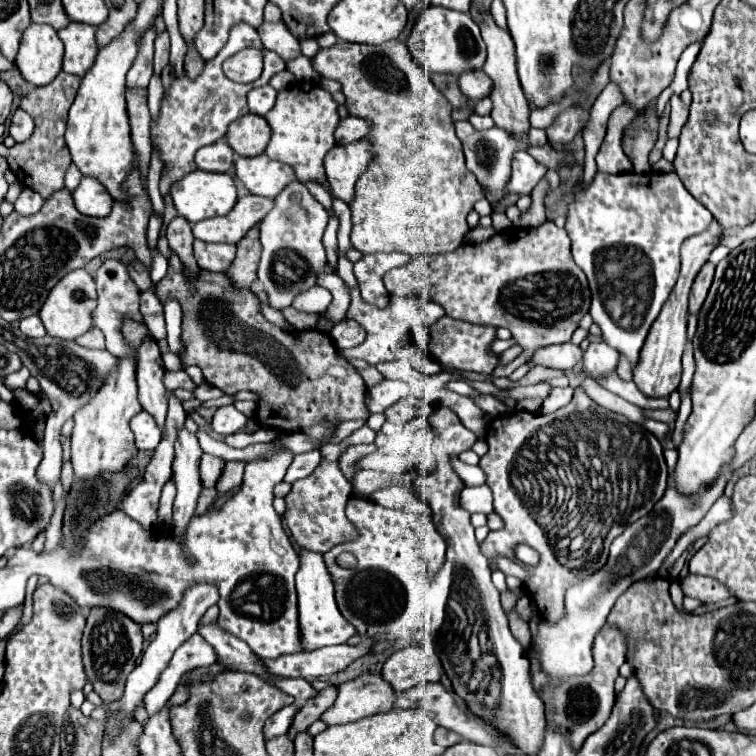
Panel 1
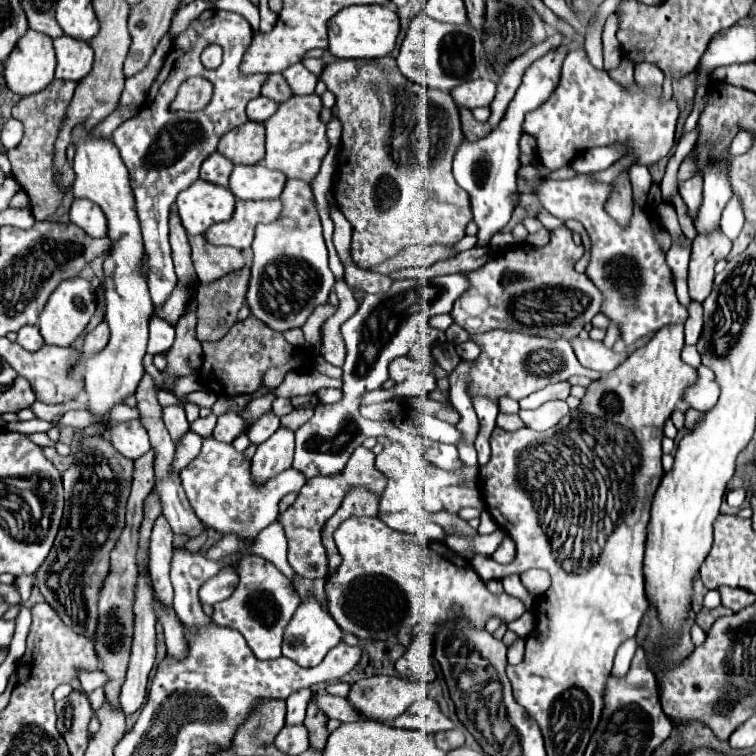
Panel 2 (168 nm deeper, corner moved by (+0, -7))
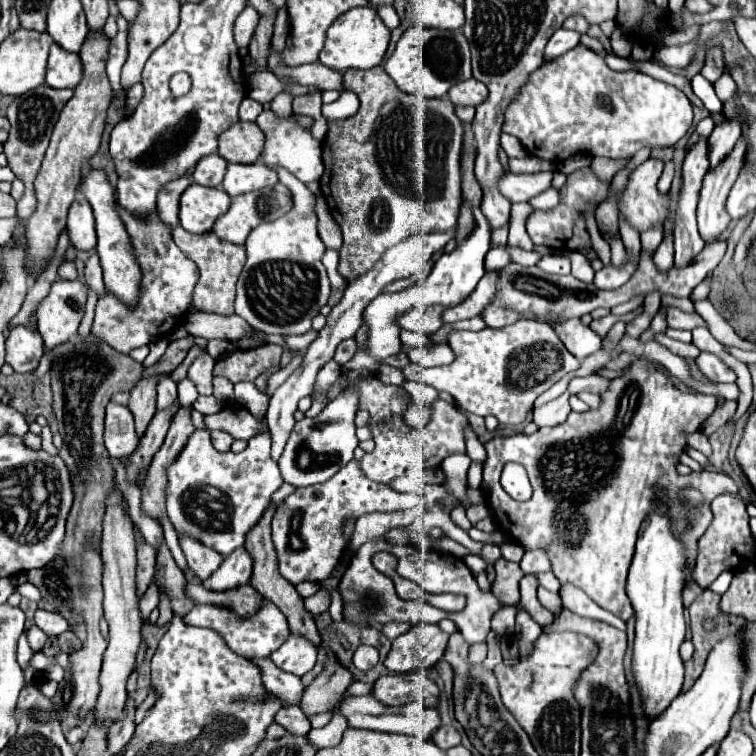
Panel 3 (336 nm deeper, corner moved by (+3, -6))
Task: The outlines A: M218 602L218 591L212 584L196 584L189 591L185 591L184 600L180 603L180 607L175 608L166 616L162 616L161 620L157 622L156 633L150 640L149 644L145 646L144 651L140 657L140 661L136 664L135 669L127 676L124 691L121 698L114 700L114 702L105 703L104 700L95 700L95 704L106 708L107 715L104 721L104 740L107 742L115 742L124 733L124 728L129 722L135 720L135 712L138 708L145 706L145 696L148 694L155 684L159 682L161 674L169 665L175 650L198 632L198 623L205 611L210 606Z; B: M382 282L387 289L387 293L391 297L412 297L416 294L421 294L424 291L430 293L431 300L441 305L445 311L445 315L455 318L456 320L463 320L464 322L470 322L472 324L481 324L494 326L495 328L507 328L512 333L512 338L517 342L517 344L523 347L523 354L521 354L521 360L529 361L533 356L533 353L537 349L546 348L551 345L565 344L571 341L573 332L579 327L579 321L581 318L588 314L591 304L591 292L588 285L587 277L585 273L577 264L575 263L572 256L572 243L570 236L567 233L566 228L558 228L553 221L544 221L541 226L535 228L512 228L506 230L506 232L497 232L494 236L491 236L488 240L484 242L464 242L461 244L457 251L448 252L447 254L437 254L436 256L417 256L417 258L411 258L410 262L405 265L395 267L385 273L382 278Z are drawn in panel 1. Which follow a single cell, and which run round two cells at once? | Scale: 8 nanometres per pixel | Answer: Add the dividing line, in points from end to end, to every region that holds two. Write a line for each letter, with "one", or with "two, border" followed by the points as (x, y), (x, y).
A: one
B: one

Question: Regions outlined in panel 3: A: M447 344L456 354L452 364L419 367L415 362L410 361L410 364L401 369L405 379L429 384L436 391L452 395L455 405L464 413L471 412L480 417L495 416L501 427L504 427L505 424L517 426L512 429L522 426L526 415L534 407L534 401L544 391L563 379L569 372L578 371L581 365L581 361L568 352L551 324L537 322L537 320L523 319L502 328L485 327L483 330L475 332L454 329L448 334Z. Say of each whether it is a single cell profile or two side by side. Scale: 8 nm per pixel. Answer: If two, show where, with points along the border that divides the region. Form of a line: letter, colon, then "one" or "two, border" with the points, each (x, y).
A: one

